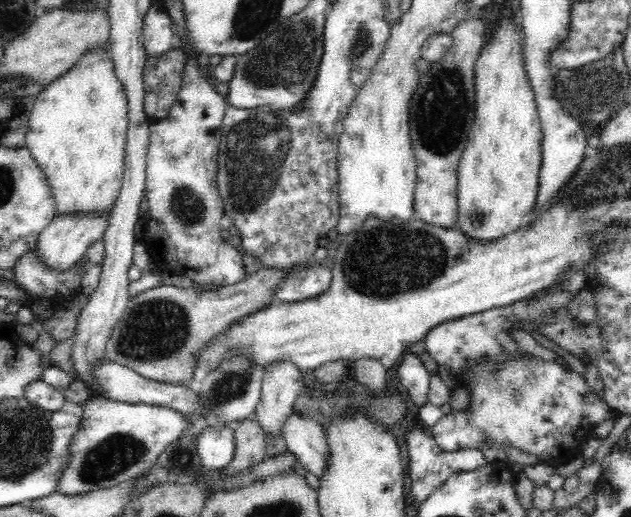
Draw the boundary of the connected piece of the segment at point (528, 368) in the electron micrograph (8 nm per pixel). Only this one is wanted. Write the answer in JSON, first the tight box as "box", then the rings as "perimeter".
{"box":[431,355,614,469],"perimeter":[[[532,355],[529,359],[523,356],[519,361],[507,361],[503,369],[500,365],[478,365],[473,373],[467,373],[467,382],[471,382],[467,387],[471,408],[465,412],[449,413],[431,427],[435,442],[446,452],[469,448],[501,454],[499,445],[507,445],[534,455],[540,463],[547,463],[556,469],[581,454],[581,443],[592,436],[595,425],[614,416],[614,412],[598,399],[582,375],[566,372],[557,361],[541,361]]]}

